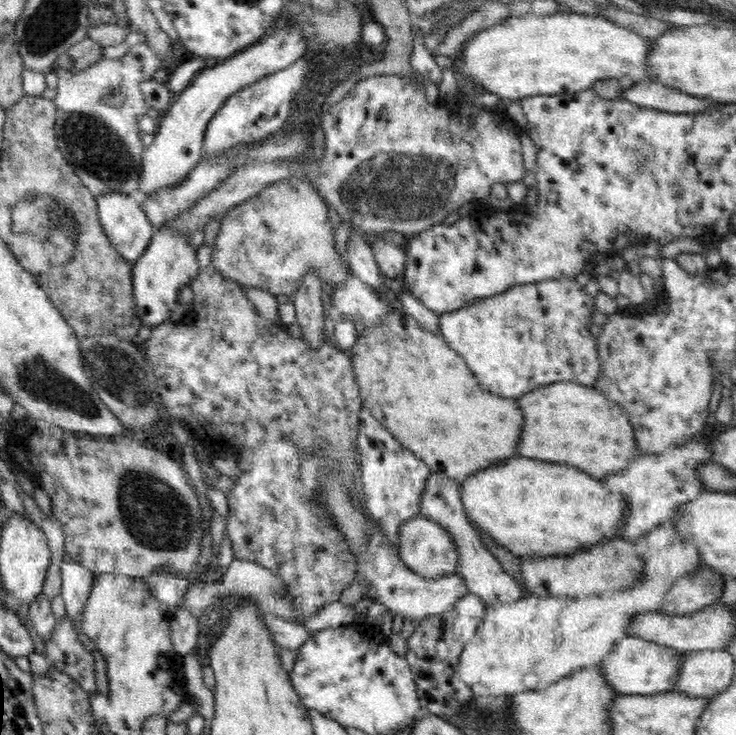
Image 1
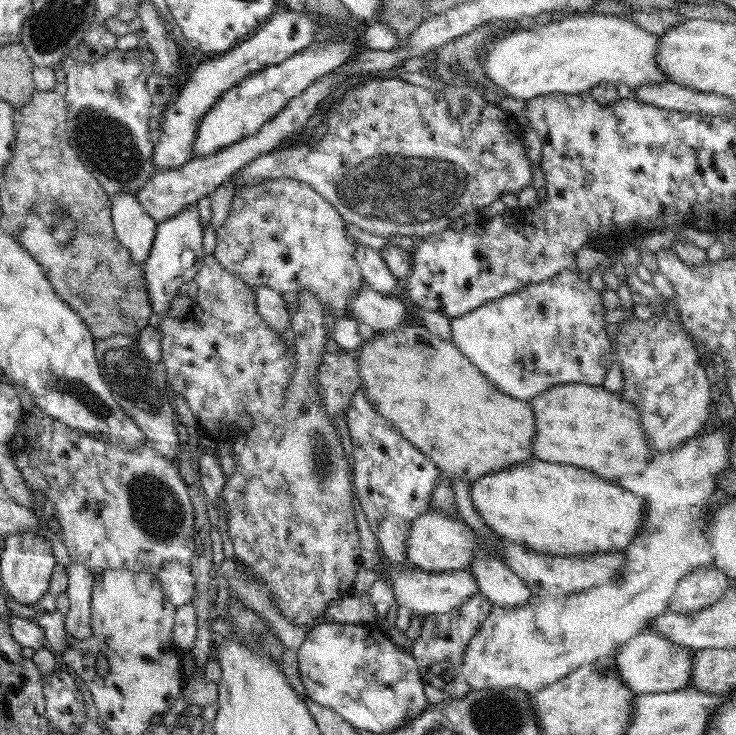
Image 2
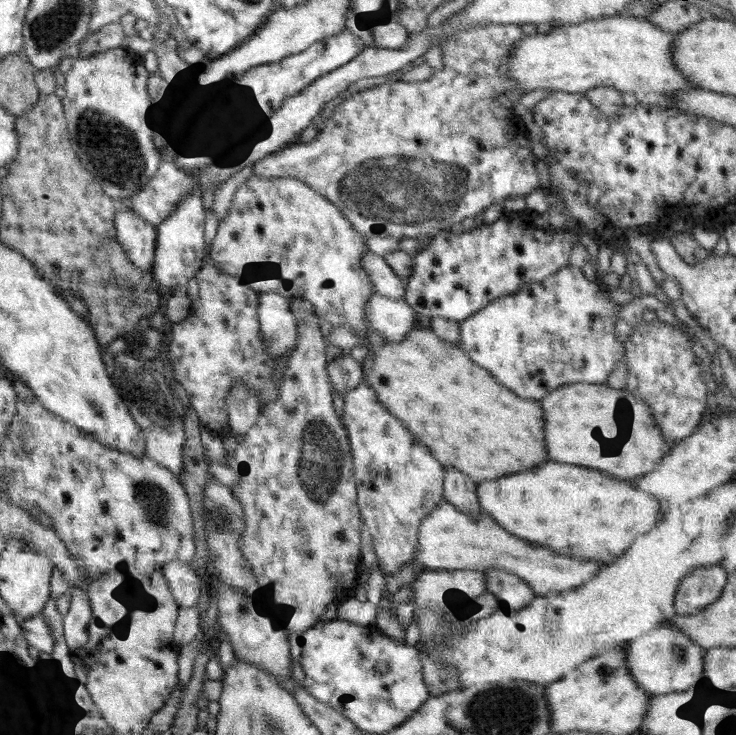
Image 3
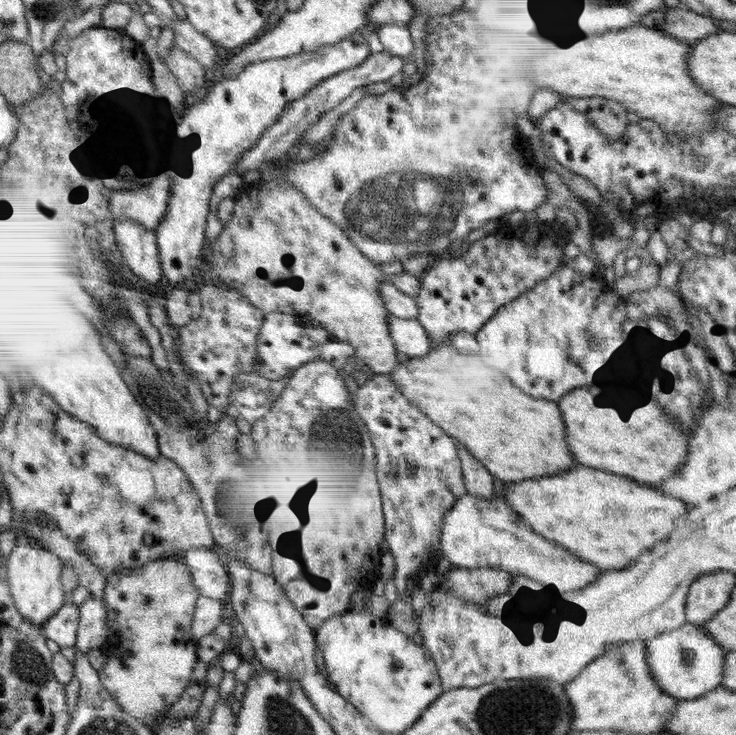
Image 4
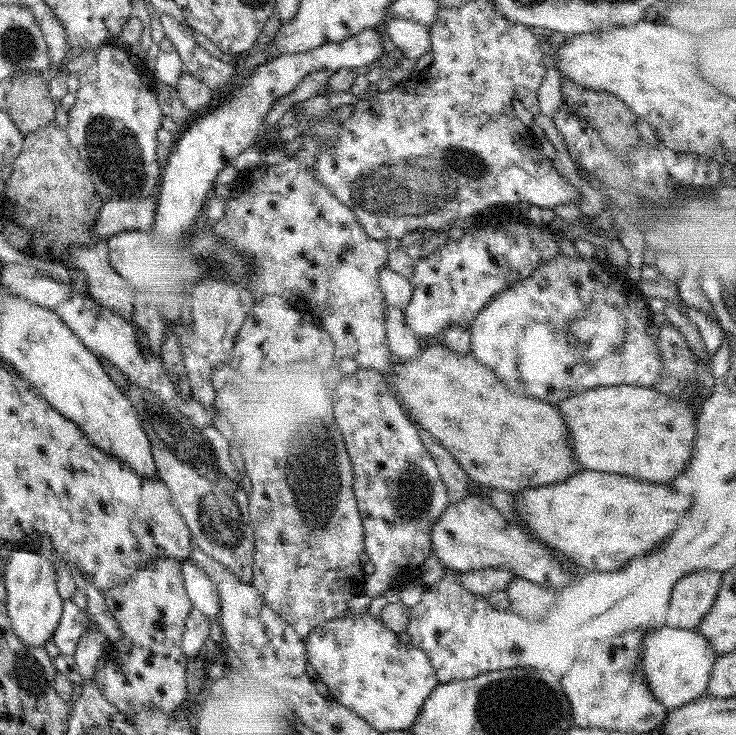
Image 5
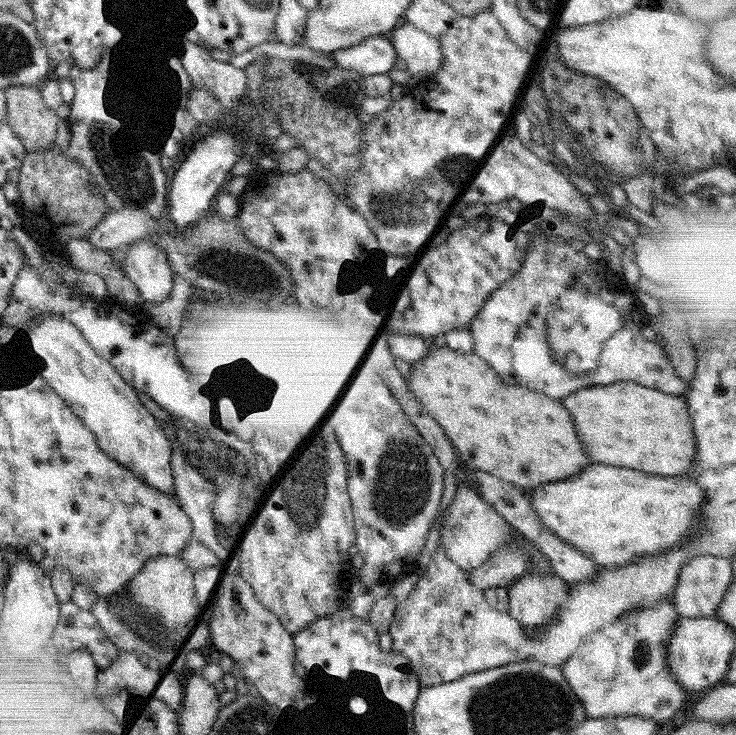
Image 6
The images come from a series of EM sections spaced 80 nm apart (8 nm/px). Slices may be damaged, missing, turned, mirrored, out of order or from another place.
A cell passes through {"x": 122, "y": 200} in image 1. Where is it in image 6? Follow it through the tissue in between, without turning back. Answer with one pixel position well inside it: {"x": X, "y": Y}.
{"x": 146, "y": 265}

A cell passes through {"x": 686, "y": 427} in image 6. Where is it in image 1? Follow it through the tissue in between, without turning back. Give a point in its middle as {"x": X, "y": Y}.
{"x": 553, "y": 415}

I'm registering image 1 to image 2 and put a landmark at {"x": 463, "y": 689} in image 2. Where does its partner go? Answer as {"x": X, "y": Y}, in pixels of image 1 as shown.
{"x": 458, "y": 689}

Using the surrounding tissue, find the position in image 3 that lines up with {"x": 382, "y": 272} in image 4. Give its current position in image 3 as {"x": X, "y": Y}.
{"x": 378, "y": 251}

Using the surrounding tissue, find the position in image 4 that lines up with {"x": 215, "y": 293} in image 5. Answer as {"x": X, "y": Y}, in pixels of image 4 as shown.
{"x": 224, "y": 307}

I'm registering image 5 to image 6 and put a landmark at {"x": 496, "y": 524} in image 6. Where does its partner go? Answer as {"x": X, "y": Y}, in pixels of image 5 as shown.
{"x": 502, "y": 531}

